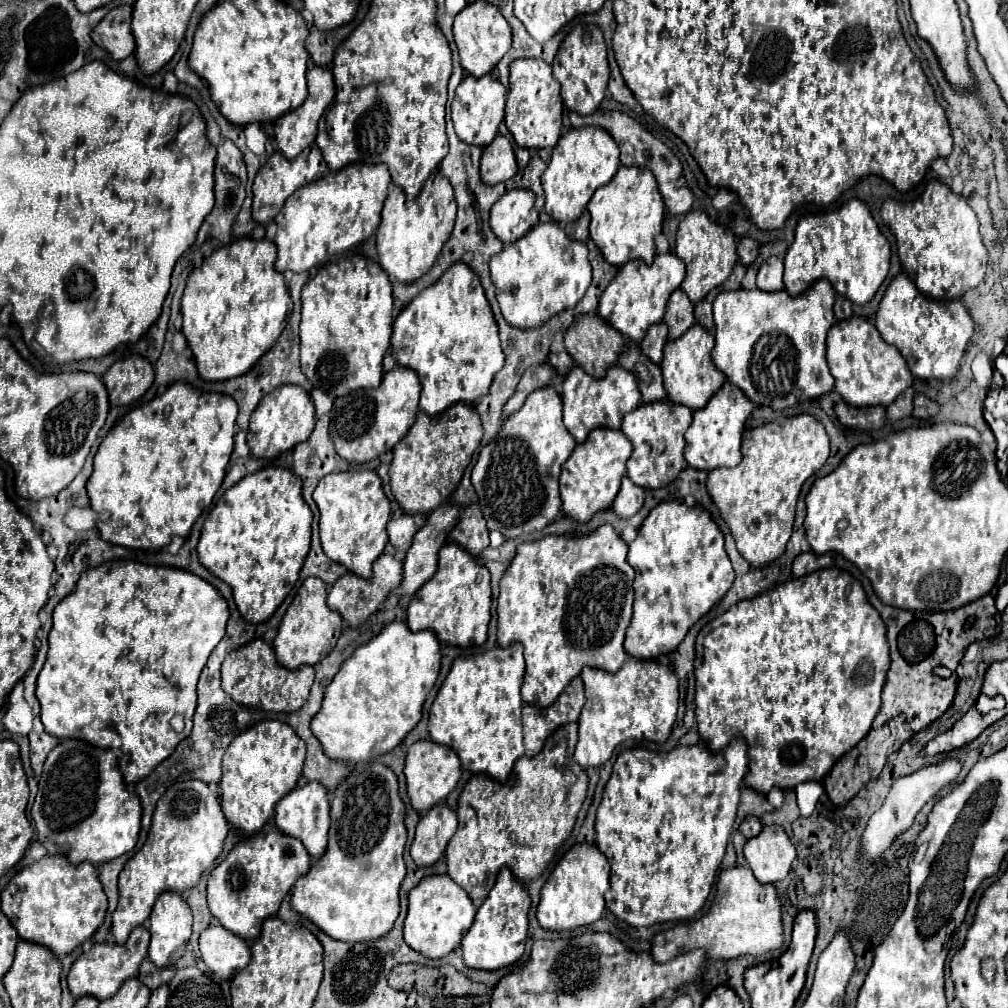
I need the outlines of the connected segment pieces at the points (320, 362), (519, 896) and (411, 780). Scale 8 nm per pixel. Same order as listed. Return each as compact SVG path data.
M342 257L322 271L302 289L302 373L332 397L356 389L376 389L382 381L382 357L390 345L394 323L392 283L380 265L366 257Z
M500 869L496 885L488 893L486 901L476 913L476 919L462 939L462 959L472 969L494 971L516 963L524 955L524 945L528 937L528 909L530 895L524 885L512 877L510 869Z
M422 739L408 749L404 773L406 773L406 791L410 803L418 813L424 813L432 809L436 803L444 801L450 795L450 791L456 787L460 779L460 761L456 753L452 753L452 749L448 749L446 745L436 745L430 739Z

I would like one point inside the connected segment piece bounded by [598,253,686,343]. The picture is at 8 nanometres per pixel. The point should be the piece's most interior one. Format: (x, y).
(637, 298)

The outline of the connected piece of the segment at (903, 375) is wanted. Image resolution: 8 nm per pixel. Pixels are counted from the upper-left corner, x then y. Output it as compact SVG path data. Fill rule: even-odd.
M852 317L830 327L826 337L826 361L832 377L836 379L836 391L852 407L888 407L912 385L912 373L900 351L884 343L874 325L860 317Z

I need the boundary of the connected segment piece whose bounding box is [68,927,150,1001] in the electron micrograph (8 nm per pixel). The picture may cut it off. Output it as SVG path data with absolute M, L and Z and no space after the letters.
M136 927L130 933L128 941L124 945L94 943L92 949L82 953L74 961L74 965L72 965L70 973L68 973L68 989L70 989L72 997L78 999L78 997L84 997L84 995L92 995L98 1001L102 1001L102 999L108 999L108 997L116 995L116 991L120 989L120 985L126 979L138 975L140 963L146 957L146 951L148 951L148 943L150 943L150 933L144 927Z

